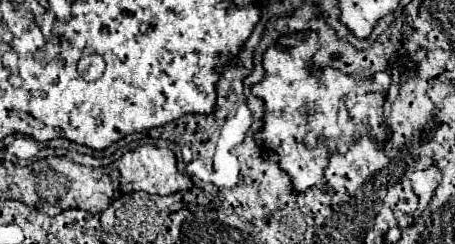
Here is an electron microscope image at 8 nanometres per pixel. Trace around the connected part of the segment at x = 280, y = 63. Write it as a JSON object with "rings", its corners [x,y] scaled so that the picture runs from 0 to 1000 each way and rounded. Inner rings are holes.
{"rings":[[[648,131],[648,139],[631,148],[631,156],[618,156],[618,164],[613,164],[613,189],[591,197],[591,205],[582,213],[582,230],[578,230],[578,270],[582,270],[582,295],[587,295],[587,303],[582,303],[582,328],[569,336],[565,352],[556,352],[556,385],[569,393],[569,402],[578,402],[582,443],[587,443],[582,492],[578,492],[582,508],[578,508],[578,533],[565,549],[565,574],[569,574],[574,590],[591,598],[591,615],[600,615],[600,623],[613,631],[613,648],[618,648],[613,672],[618,672],[618,689],[640,721],[640,746],[644,746],[648,787],[666,787],[666,779],[679,770],[679,762],[705,762],[705,770],[714,779],[714,762],[710,762],[710,689],[714,689],[714,664],[723,656],[723,631],[732,631],[736,615],[741,615],[741,623],[767,615],[767,598],[771,598],[789,557],[802,557],[802,549],[829,549],[837,574],[851,566],[851,541],[846,541],[842,516],[837,516],[837,484],[842,484],[846,385],[851,385],[851,369],[855,369],[855,344],[859,344],[859,303],[855,303],[855,295],[833,295],[833,303],[824,303],[820,328],[776,320],[776,311],[763,311],[763,303],[745,303],[741,287],[710,287],[705,303],[679,303],[679,238],[697,213],[697,189],[701,189],[701,172],[697,172],[697,139],[692,139],[692,131]]]}

